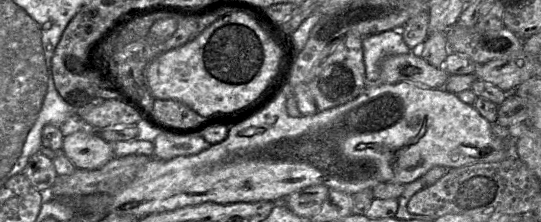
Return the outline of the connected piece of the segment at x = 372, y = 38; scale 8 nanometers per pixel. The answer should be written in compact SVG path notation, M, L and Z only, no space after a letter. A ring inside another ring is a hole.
M387 30L363 37L362 46L368 84L380 83L380 63L385 57L412 51L405 43L400 30Z

